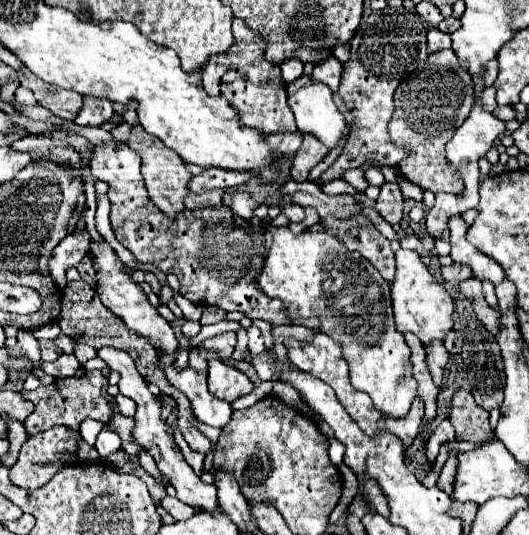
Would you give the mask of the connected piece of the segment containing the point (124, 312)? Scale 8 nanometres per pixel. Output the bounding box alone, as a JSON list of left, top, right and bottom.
[89,241,177,355]

